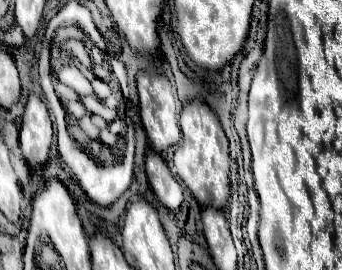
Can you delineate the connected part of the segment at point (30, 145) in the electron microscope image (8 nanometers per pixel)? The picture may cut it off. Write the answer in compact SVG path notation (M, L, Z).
M29 95L19 129L19 149L29 167L35 169L47 163L51 139L53 139L53 123L49 111L41 101L41 97Z

